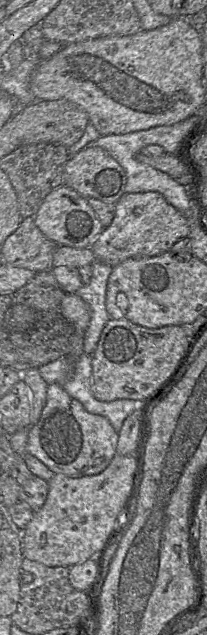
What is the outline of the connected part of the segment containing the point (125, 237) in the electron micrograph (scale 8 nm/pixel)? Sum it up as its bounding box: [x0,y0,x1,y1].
[90,192,190,267]

